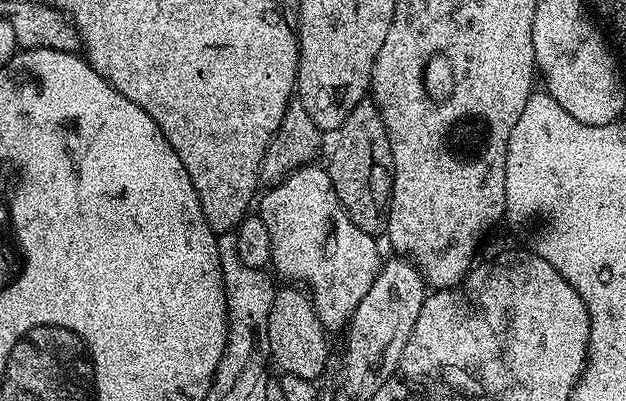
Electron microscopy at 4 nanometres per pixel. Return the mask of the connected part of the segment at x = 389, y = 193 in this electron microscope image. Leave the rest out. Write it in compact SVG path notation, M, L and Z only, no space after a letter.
M372 99L361 100L359 106L347 114L335 139L337 145L327 163L331 186L335 186L335 194L339 194L339 202L343 210L347 210L351 222L355 222L359 230L375 238L380 237L389 221L389 207L393 197L393 155L387 126Z

